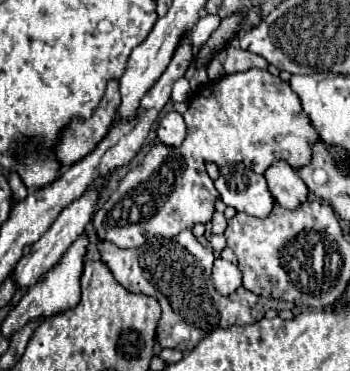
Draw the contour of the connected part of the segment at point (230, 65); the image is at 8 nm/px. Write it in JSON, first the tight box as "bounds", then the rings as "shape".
{"bounds":[223,46,267,74],"shape":[[[227,46],[223,68],[227,74],[237,74],[237,72],[247,72],[251,68],[267,68],[267,60],[259,54],[241,50],[237,46]]]}

